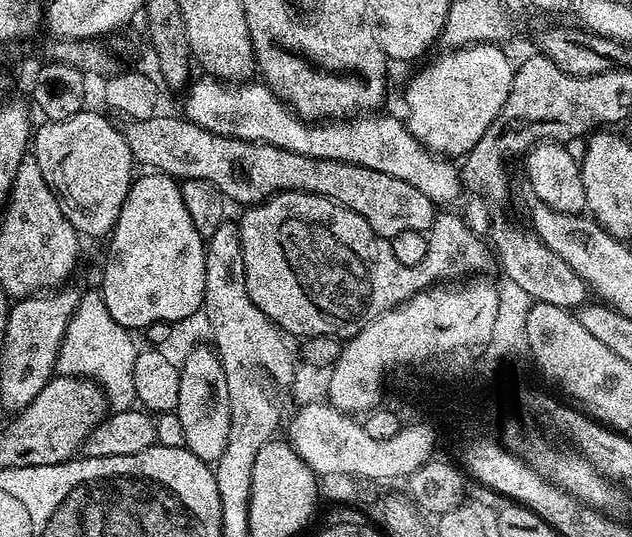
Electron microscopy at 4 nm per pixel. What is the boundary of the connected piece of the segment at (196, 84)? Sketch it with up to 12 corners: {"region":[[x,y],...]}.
{"region":[[209,74],[184,116],[212,134],[464,192],[459,165],[399,117],[311,122],[265,83]]}

